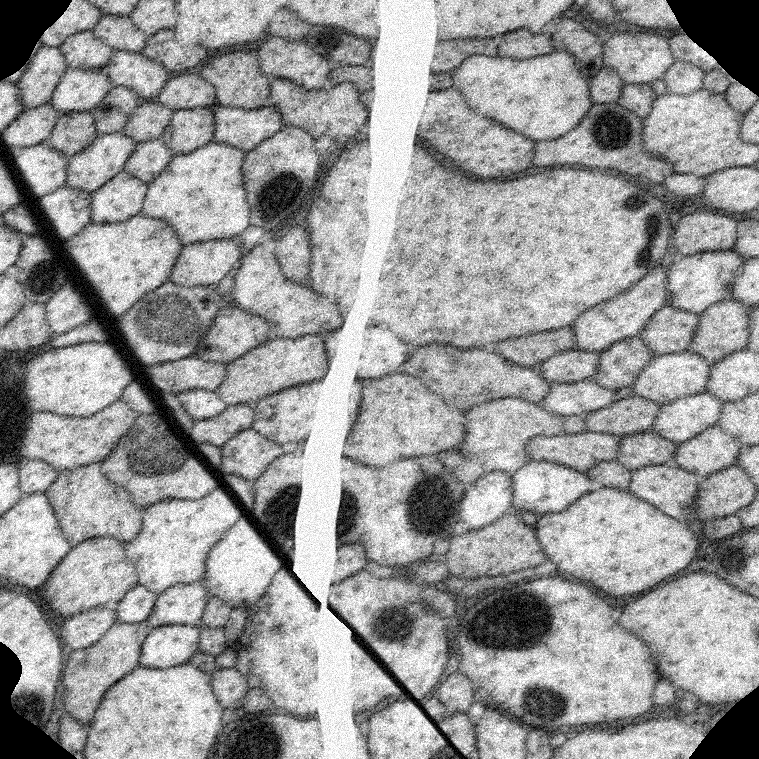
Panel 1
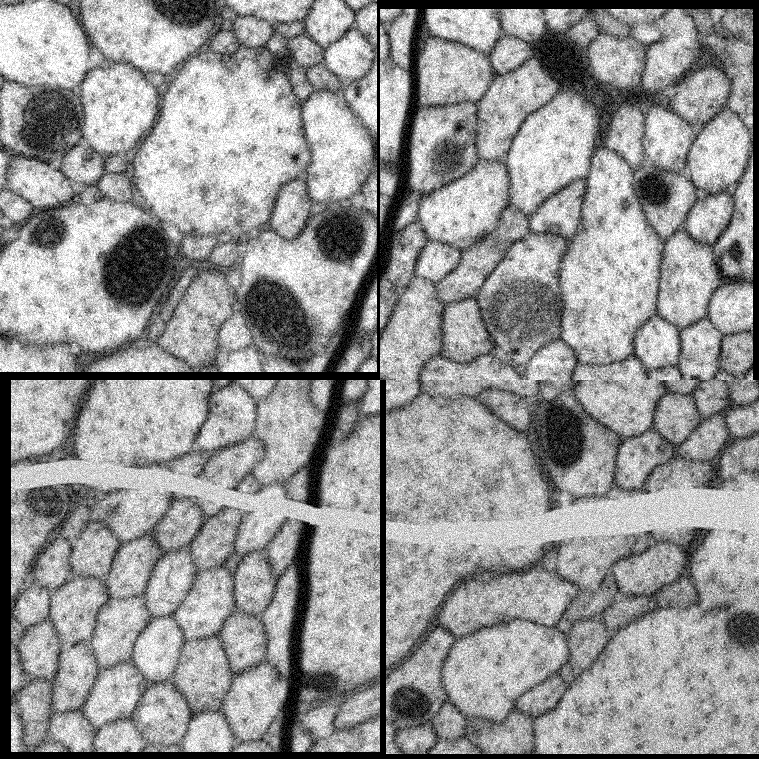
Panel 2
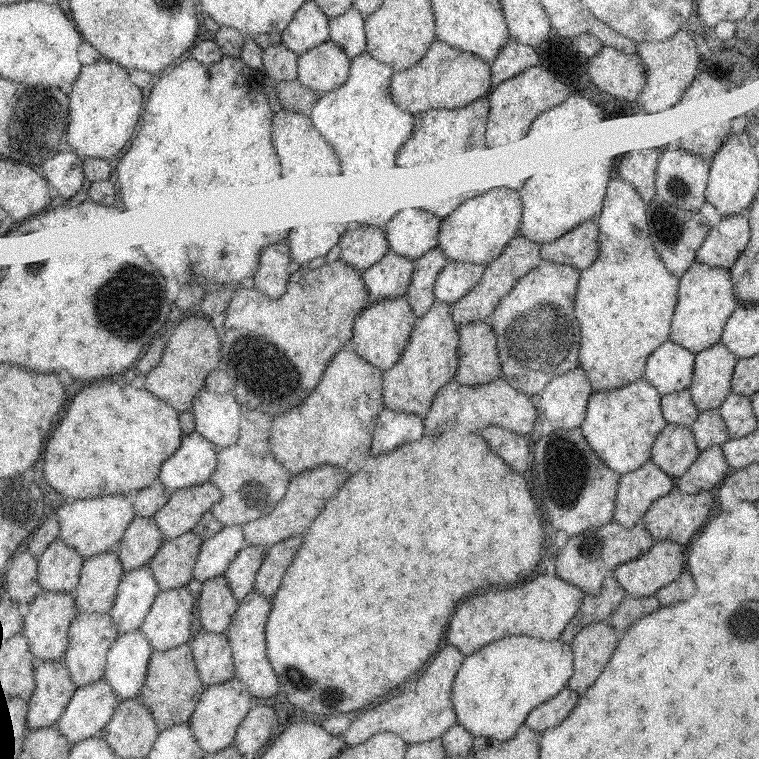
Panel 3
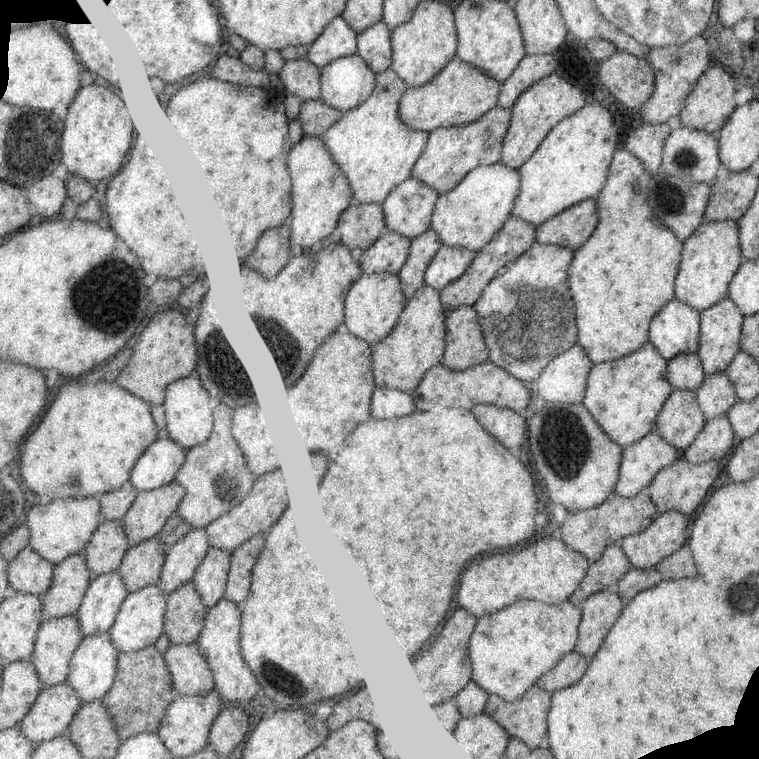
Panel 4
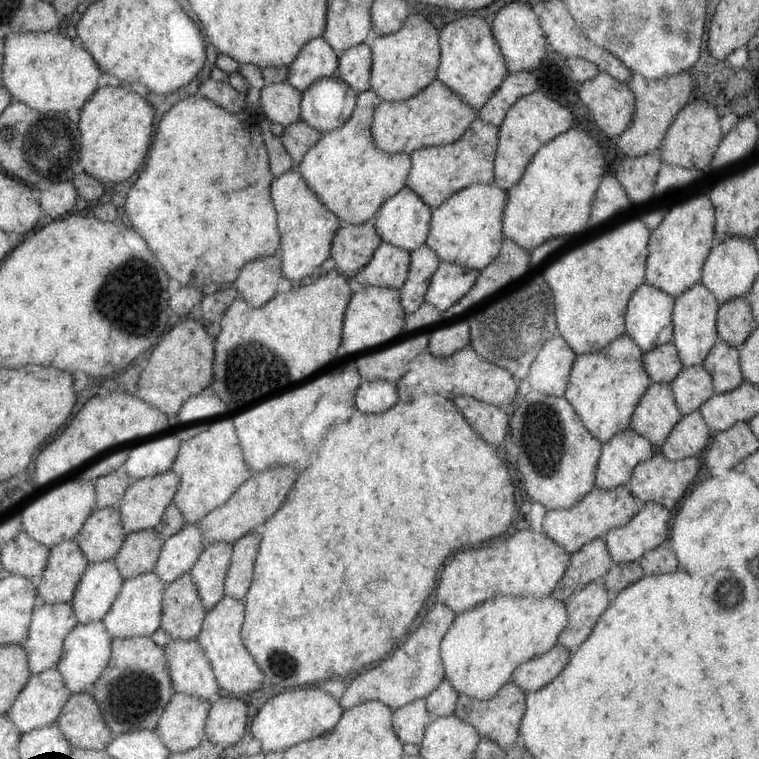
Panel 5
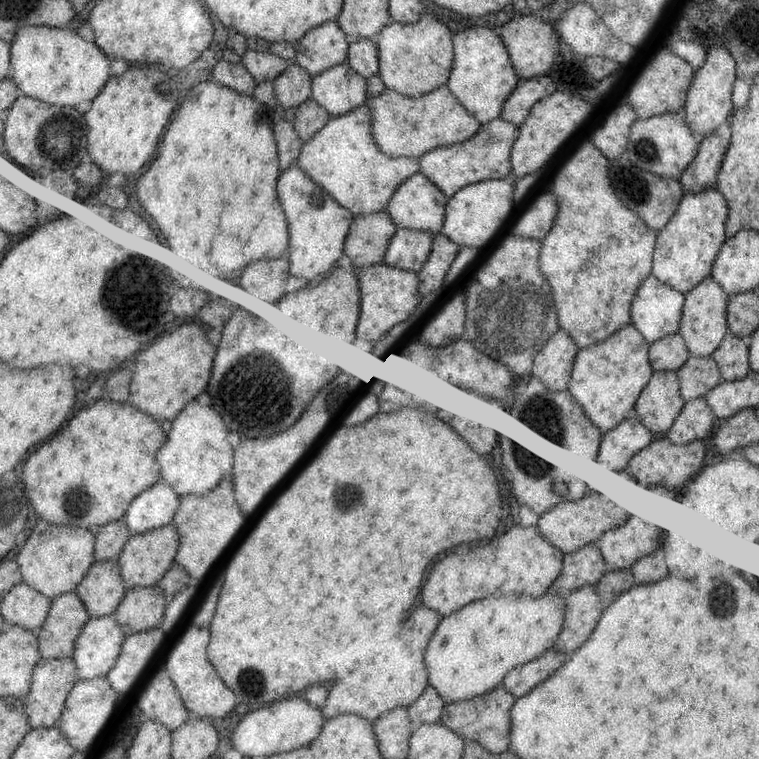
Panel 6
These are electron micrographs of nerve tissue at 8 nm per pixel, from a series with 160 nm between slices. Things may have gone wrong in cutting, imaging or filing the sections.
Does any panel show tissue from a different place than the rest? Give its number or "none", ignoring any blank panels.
none

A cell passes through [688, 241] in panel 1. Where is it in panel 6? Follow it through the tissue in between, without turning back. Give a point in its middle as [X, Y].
[193, 743]

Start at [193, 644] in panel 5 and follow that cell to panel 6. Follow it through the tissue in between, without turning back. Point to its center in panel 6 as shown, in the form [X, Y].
[156, 691]

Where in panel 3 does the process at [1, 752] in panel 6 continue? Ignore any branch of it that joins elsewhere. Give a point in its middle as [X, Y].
[55, 685]

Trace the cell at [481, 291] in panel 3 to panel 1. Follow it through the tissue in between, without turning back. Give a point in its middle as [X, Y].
[185, 374]

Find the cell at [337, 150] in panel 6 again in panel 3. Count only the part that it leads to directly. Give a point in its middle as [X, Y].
[366, 126]

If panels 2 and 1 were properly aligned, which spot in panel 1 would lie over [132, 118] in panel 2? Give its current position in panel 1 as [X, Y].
[407, 722]

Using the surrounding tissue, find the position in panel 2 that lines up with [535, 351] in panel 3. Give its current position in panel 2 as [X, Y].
[508, 331]

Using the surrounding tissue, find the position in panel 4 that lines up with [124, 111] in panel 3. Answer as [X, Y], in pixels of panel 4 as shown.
[117, 135]

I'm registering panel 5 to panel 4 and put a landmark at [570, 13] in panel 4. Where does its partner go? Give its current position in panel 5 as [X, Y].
[556, 30]

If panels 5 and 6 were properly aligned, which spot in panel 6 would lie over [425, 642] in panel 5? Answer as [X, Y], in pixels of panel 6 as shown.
[405, 656]

